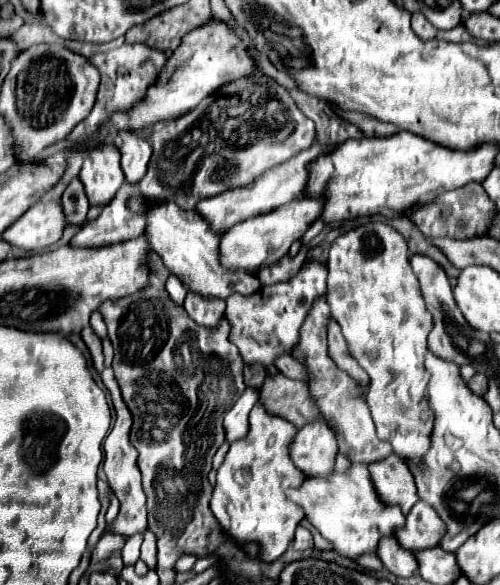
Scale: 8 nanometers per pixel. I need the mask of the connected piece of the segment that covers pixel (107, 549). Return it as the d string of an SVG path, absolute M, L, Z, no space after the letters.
M103 534L103 536L99 538L99 542L97 542L97 546L95 546L93 556L91 556L91 566L95 566L97 562L105 560L113 550L119 550L119 552L121 552L125 540L127 540L127 538L117 536L117 534Z

